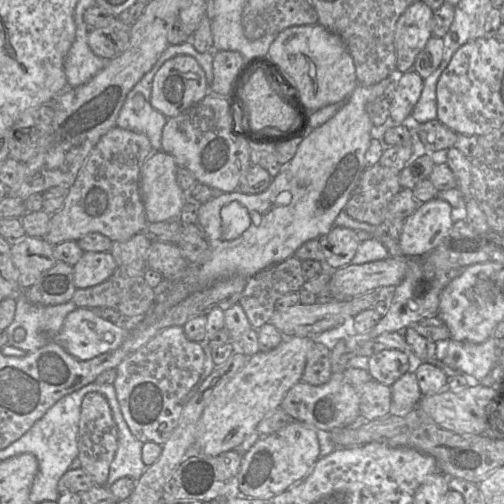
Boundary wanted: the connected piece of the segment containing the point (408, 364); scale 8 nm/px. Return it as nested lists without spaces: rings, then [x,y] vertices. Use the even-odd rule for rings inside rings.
[[[408,345],[408,351],[388,349],[369,357],[368,372],[370,374],[371,379],[391,387],[398,379],[400,379],[407,372],[415,373],[418,363],[423,362],[414,360],[412,355],[409,353]]]

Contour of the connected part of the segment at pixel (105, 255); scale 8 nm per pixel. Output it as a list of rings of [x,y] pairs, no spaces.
[[[85,251],[80,260],[73,265],[76,288],[87,288],[107,280],[118,267],[110,251]]]

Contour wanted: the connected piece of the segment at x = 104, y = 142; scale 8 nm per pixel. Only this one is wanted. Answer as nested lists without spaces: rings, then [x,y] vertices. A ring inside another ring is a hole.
[[[118,126],[110,129],[90,151],[62,208],[51,215],[44,239],[55,246],[63,241],[78,241],[90,232],[104,234],[113,242],[143,233],[148,221],[140,192],[140,171],[152,152],[146,135]]]

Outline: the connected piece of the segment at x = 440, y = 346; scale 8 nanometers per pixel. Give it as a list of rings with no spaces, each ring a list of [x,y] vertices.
[[[495,337],[483,343],[442,340],[436,342],[436,359],[481,381],[500,361],[501,340]]]

